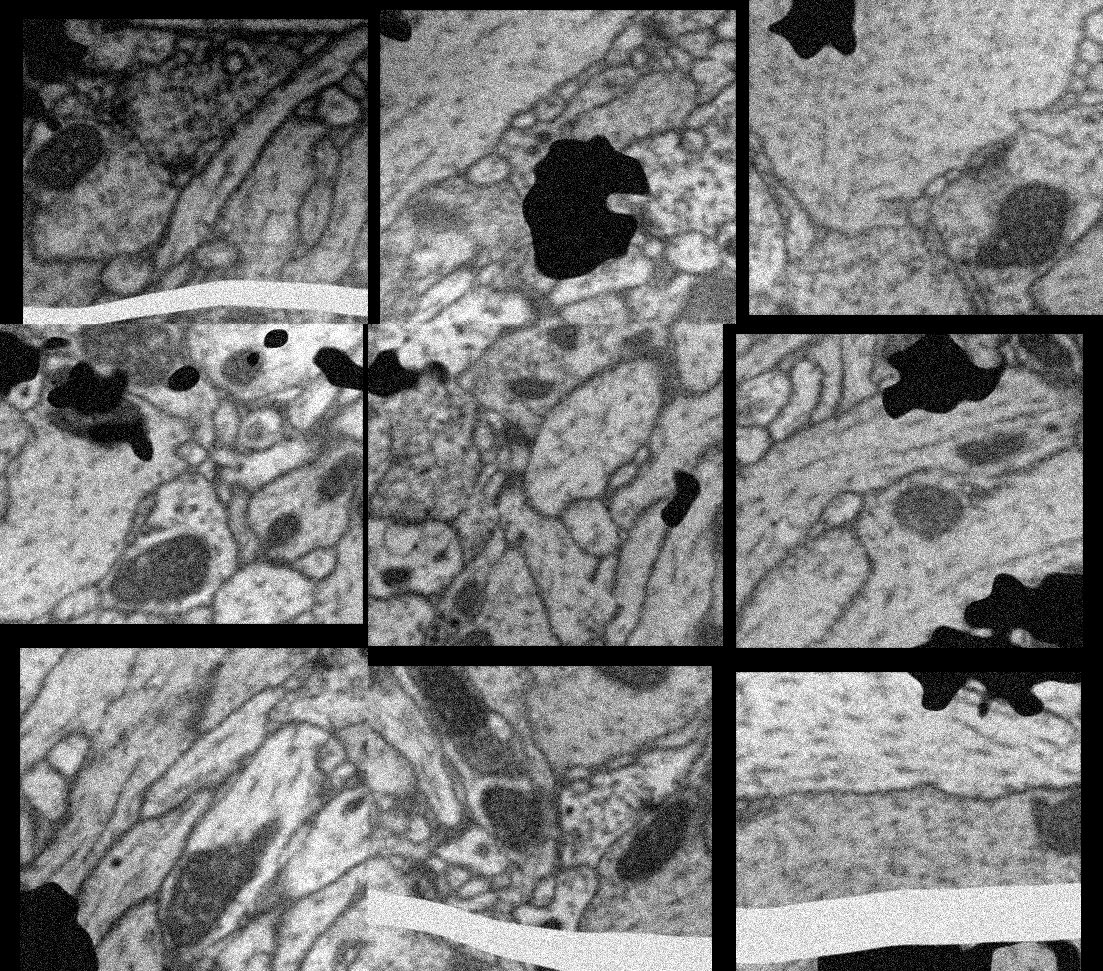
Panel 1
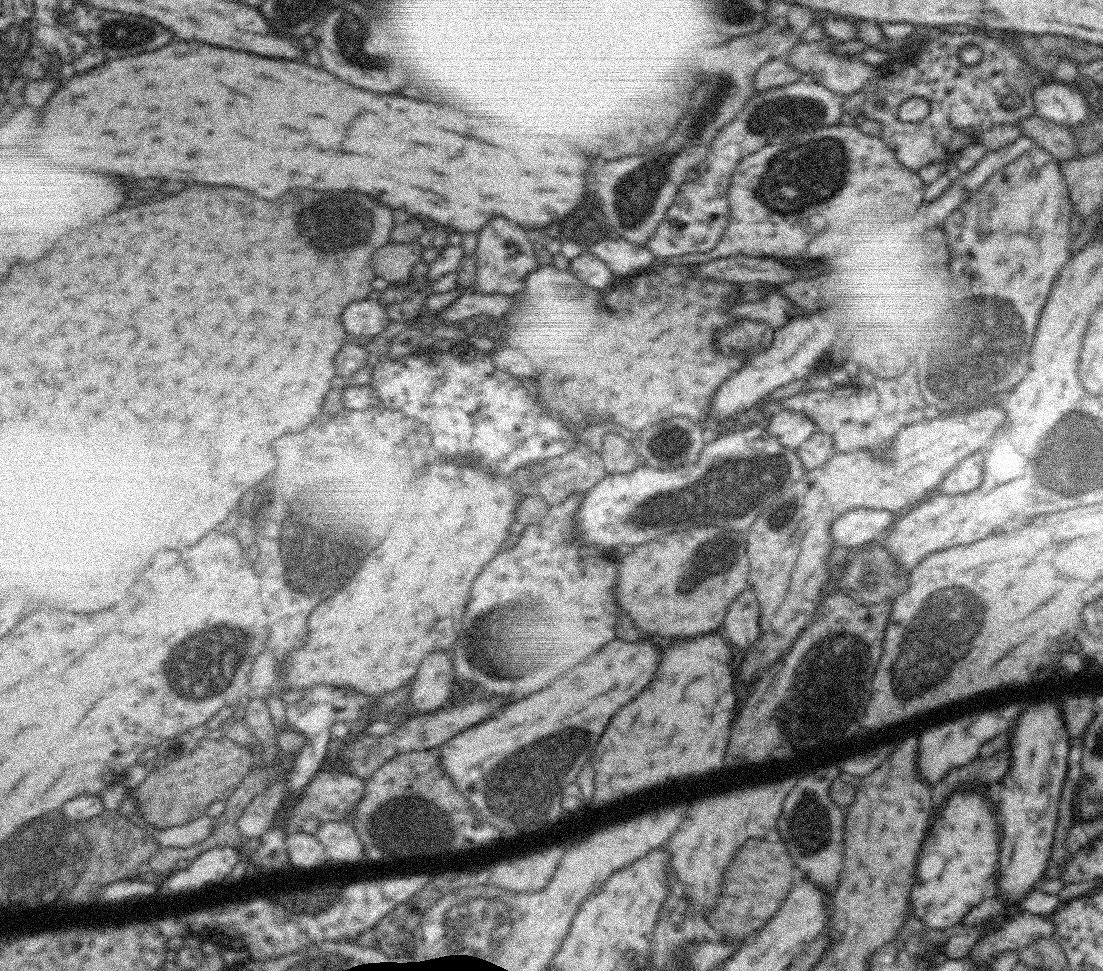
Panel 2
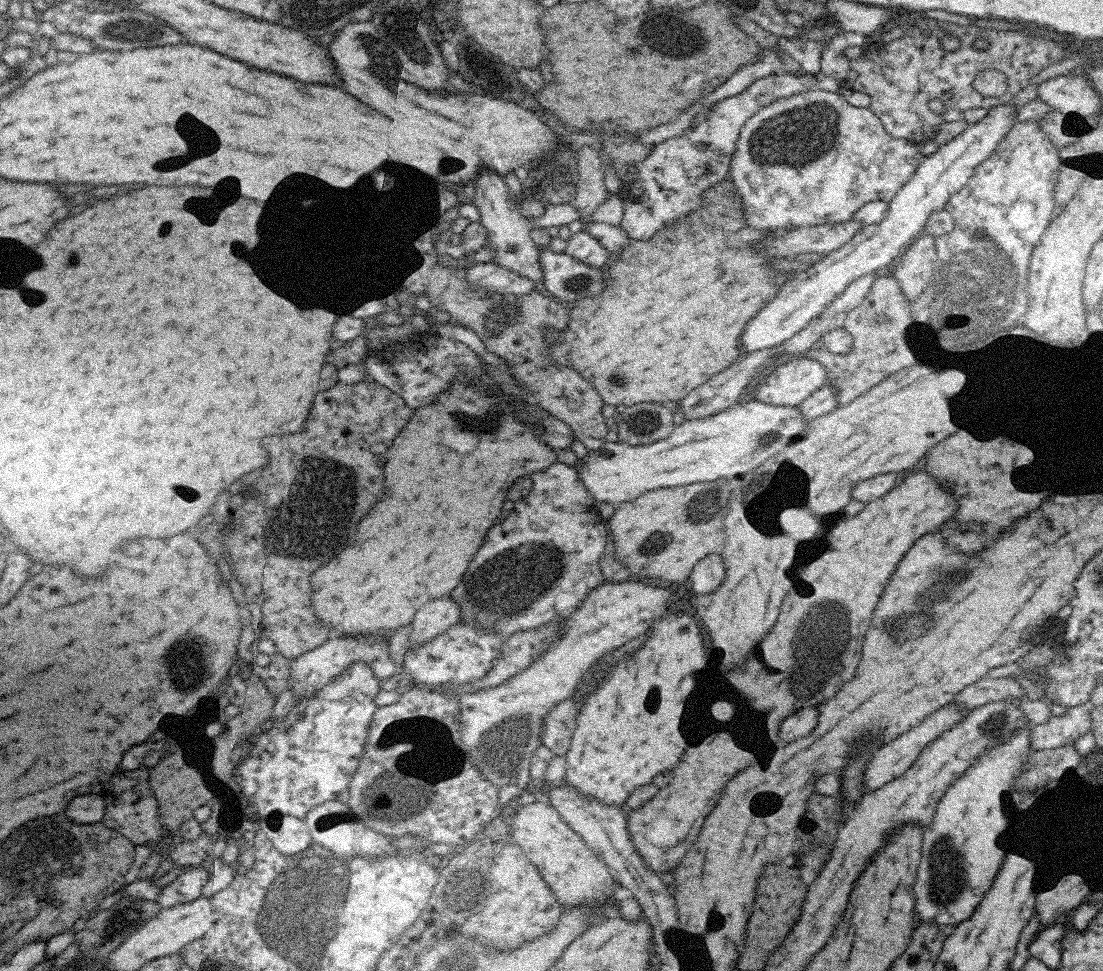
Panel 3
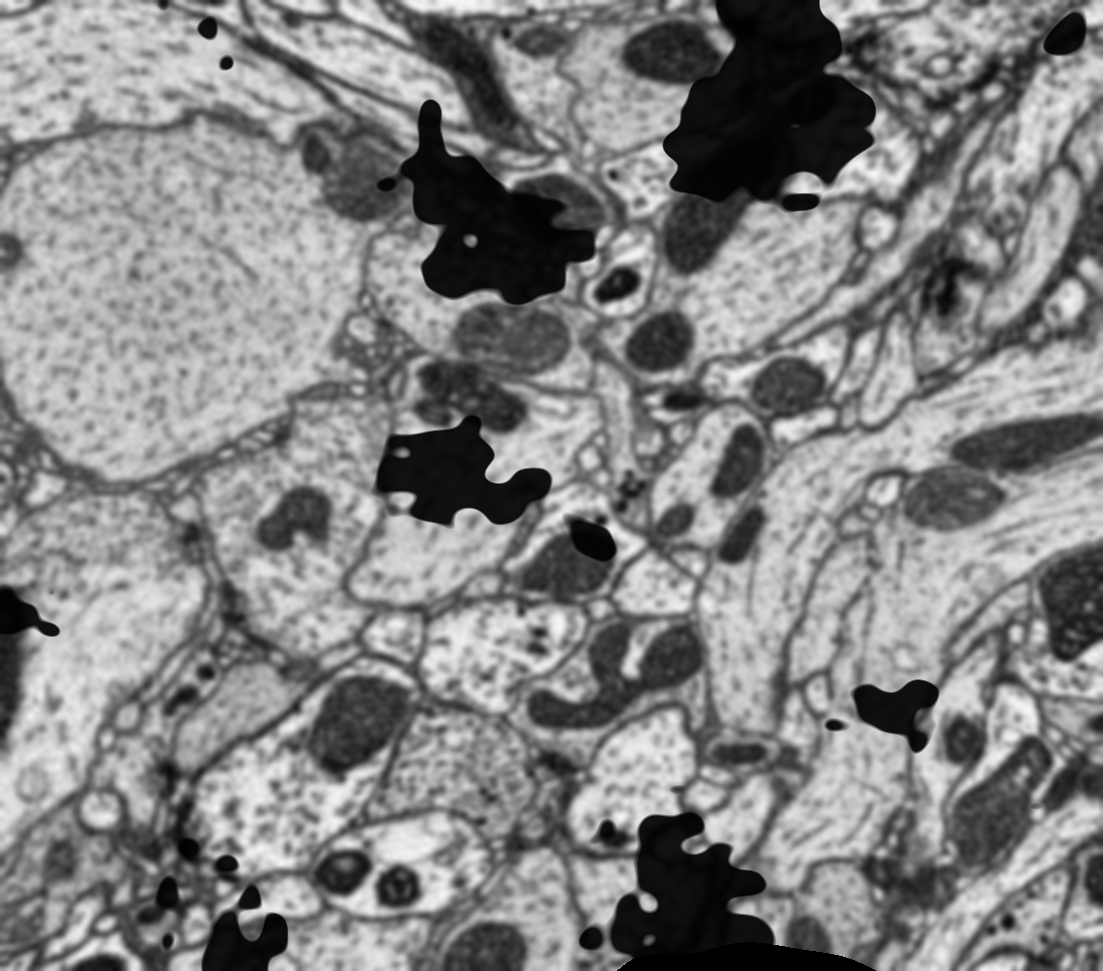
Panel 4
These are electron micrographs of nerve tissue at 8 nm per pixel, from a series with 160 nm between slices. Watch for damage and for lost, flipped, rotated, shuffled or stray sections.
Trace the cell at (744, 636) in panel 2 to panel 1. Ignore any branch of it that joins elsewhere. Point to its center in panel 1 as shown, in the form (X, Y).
(319, 565)

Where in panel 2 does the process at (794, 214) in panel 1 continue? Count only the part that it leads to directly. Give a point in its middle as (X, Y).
(2, 622)

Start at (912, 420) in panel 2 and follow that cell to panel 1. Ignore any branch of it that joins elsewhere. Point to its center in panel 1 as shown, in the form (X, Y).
(827, 353)

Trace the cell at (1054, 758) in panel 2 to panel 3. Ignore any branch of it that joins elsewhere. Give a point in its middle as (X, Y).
(975, 958)

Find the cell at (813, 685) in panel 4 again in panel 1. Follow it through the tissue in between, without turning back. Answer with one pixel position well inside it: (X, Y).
(69, 755)

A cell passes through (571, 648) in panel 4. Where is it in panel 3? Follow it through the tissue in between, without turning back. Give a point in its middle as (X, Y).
(463, 654)

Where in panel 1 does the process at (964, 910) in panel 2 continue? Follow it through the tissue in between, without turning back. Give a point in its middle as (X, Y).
(228, 863)

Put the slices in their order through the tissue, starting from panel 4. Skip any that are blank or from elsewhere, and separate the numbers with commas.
4, 1, 3, 2

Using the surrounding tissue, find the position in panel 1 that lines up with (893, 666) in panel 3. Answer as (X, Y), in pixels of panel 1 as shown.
(163, 702)

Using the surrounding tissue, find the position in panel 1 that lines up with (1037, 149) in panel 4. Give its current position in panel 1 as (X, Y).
(275, 198)

